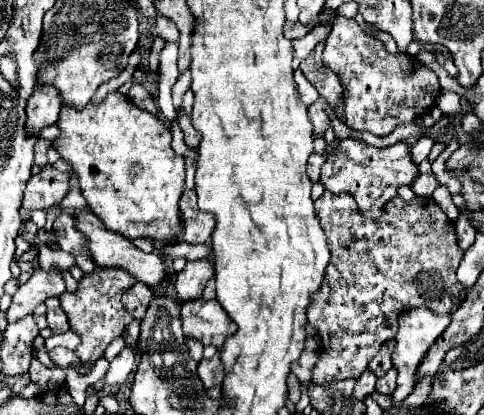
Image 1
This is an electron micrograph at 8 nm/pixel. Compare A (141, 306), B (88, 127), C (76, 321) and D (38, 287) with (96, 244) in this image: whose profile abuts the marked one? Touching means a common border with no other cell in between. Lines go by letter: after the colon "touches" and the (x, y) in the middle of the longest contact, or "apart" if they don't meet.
A: touches (146, 284)
B: touches (107, 226)
C: touches (120, 268)
D: apart

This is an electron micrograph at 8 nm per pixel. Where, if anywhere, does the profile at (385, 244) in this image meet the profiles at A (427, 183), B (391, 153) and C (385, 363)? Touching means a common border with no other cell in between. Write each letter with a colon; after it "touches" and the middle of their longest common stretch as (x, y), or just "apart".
A: touches (424, 196)
B: touches (358, 205)
C: touches (378, 350)

